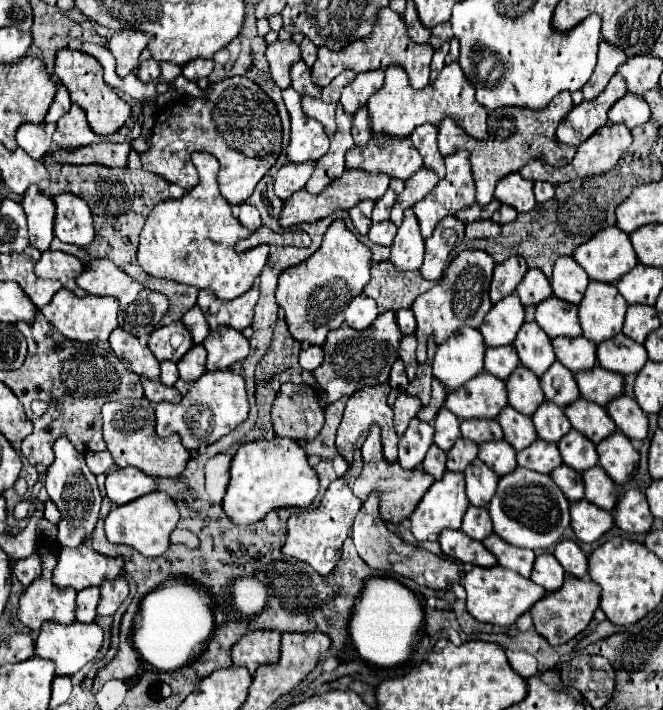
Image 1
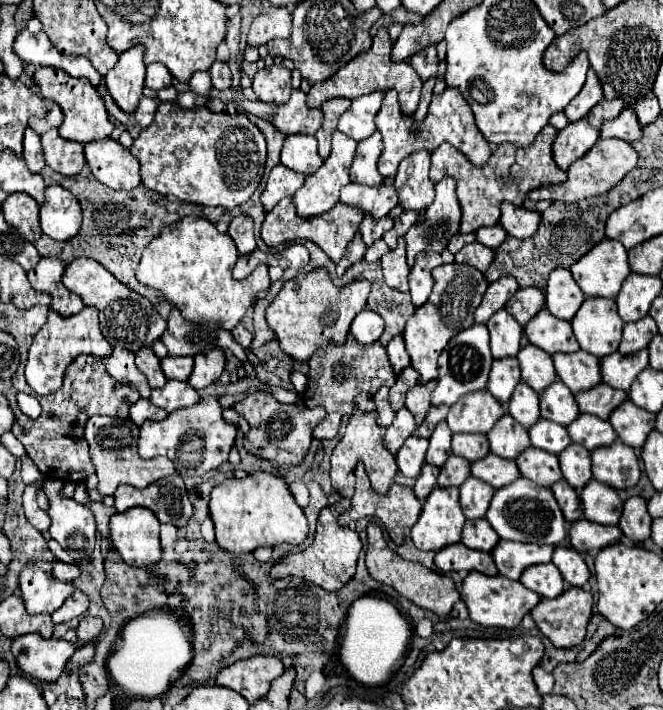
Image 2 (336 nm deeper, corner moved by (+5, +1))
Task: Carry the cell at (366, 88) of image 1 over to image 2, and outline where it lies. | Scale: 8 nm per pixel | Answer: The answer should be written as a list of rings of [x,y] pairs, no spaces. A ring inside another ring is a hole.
[[[373,92],[355,98],[351,108],[345,110],[345,114],[341,114],[337,128],[357,142],[369,138],[375,132],[375,116],[381,108],[381,100],[383,100],[383,92]]]

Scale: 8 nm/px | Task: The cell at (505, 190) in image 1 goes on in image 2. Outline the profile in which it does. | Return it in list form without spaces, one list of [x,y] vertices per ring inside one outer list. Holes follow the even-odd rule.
[[[511,202],[501,204],[501,218],[499,222],[503,224],[505,232],[515,236],[515,238],[529,238],[535,234],[539,226],[541,214],[535,210],[527,210],[523,206],[513,206]]]

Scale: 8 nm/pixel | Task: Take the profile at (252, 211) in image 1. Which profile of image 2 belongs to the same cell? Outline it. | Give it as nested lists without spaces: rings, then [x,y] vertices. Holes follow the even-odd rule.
[[[245,214],[231,220],[227,234],[235,240],[239,254],[249,254],[255,250],[255,236],[253,236],[253,220]]]

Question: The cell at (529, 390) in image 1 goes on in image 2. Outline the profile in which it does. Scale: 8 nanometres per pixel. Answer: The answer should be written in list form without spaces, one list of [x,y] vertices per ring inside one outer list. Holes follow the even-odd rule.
[[[519,382],[507,408],[523,428],[531,428],[539,420],[539,394],[525,382]]]

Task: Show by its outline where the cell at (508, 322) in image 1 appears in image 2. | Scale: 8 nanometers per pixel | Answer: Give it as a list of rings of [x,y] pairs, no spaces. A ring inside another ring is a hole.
[[[503,308],[491,316],[487,322],[489,334],[491,334],[491,354],[493,358],[507,358],[515,356],[521,342],[523,328],[517,324],[517,320],[505,312]]]

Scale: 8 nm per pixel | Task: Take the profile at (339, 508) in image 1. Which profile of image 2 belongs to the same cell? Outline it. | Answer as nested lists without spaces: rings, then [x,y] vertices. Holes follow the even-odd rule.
[[[341,498],[341,502],[333,504],[333,506],[325,506],[319,514],[319,520],[317,520],[317,532],[315,532],[315,538],[313,538],[313,544],[307,546],[305,550],[301,552],[291,552],[287,554],[283,560],[279,560],[273,568],[271,568],[271,574],[273,578],[281,578],[281,576],[299,576],[303,580],[309,580],[329,592],[335,592],[335,590],[341,590],[345,582],[349,582],[355,574],[355,564],[357,564],[357,558],[359,558],[359,552],[361,552],[361,540],[359,540],[359,534],[349,528],[349,526],[341,526],[337,522],[337,516],[341,512],[345,512],[349,508],[349,500],[347,498]]]

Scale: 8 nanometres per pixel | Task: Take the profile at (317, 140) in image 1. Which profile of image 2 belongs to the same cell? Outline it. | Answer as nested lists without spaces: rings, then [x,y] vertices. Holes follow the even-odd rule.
[[[293,134],[285,138],[285,146],[281,150],[281,164],[305,176],[313,174],[323,164],[323,158],[317,152],[317,138],[307,134]]]

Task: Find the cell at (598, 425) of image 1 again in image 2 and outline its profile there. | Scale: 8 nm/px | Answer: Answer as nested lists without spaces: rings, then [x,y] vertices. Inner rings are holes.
[[[579,414],[569,426],[569,436],[573,442],[585,446],[587,450],[607,446],[617,440],[613,426],[607,420],[593,418],[591,414]]]

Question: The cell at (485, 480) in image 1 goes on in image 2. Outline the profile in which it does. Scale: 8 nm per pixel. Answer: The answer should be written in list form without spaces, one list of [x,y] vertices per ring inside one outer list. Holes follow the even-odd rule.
[[[469,476],[461,484],[461,508],[463,508],[463,514],[469,520],[483,518],[487,508],[489,508],[489,502],[491,502],[493,494],[495,494],[493,486],[489,486],[483,480],[477,480],[475,476]]]

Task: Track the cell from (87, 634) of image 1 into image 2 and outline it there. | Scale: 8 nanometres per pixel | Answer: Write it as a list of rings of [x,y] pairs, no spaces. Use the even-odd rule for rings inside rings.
[[[25,634],[11,646],[19,668],[37,680],[55,682],[75,652],[73,642],[63,638],[41,638],[41,634]]]

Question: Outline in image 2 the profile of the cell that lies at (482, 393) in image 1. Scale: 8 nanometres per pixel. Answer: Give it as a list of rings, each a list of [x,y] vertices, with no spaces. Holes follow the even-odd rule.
[[[479,390],[477,394],[467,394],[465,398],[461,398],[461,402],[457,402],[457,406],[451,406],[449,416],[447,416],[447,424],[451,428],[451,432],[481,432],[487,434],[493,424],[505,414],[501,402],[497,402],[487,390]]]

